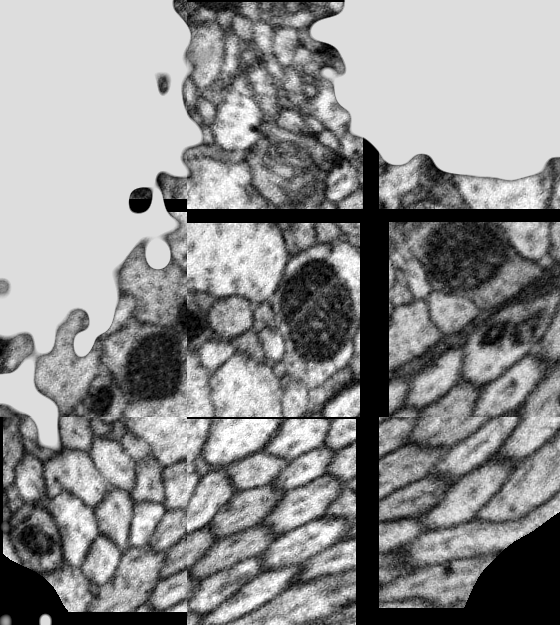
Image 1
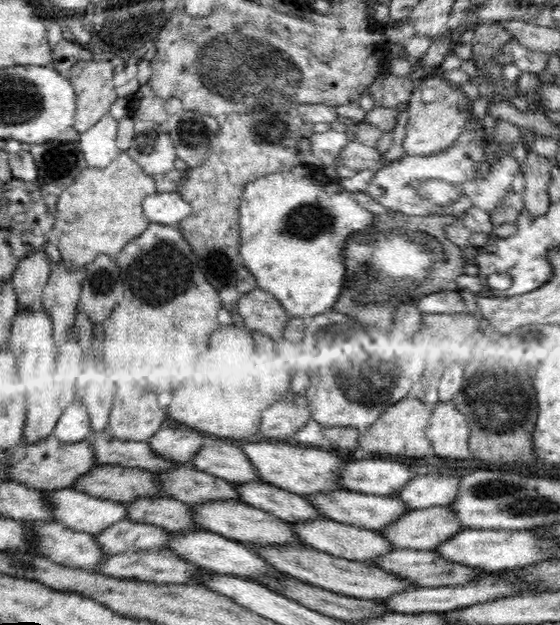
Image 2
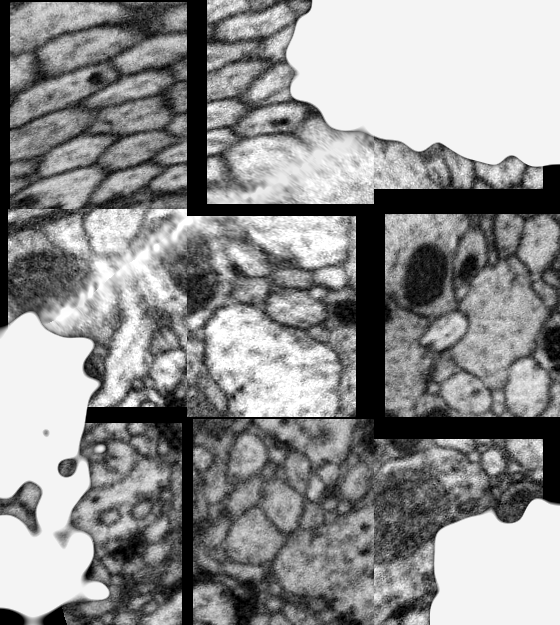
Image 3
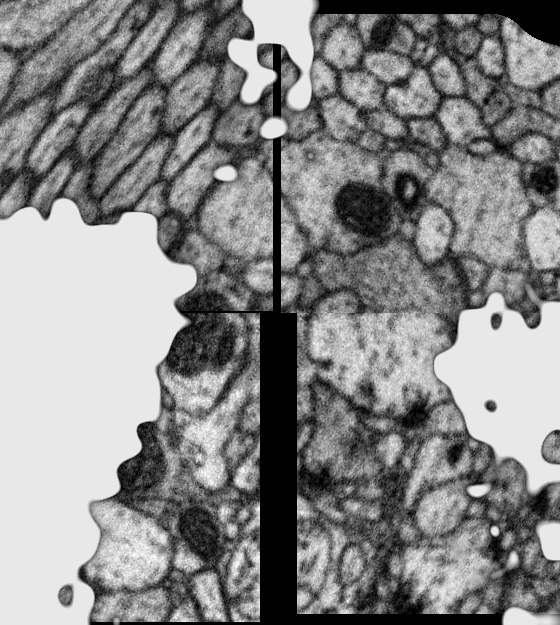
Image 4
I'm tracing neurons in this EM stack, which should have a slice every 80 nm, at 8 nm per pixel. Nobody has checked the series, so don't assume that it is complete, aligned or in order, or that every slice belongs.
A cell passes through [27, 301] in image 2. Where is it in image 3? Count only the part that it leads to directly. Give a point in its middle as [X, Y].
[540, 245]

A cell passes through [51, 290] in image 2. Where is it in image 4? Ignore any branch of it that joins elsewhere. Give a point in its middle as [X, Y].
[426, 132]

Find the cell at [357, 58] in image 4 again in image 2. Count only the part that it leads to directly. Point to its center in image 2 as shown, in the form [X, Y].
[5, 429]

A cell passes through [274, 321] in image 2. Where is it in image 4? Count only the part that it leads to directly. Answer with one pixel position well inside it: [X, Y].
[338, 310]

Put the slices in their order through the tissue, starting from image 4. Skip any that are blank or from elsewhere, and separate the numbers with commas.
4, 3, 1, 2

